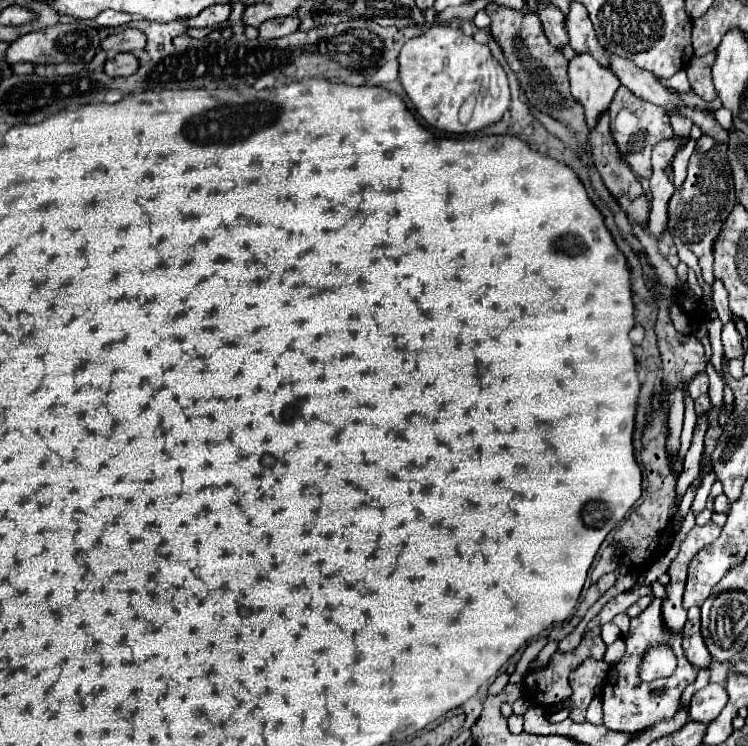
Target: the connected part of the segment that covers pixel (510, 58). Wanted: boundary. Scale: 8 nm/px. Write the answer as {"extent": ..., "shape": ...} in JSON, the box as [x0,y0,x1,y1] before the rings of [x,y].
{"extent":[486,3,590,139],"shape":[[[488,3],[486,13],[492,21],[490,33],[496,39],[496,43],[502,47],[510,69],[516,73],[526,101],[536,111],[542,111],[542,113],[554,117],[556,121],[566,123],[578,135],[588,139],[590,133],[588,133],[588,125],[584,123],[584,109],[580,107],[580,103],[576,103],[576,99],[572,99],[570,89],[568,89],[568,75],[566,75],[568,59],[556,47],[550,45],[550,41],[546,39],[546,35],[542,31],[542,23],[540,23],[538,15],[528,7],[528,3],[524,5],[524,11]]]}

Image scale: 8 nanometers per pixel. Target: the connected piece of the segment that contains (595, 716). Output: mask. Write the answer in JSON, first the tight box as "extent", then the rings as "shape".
{"extent":[586,695,602,725],"shape":[[[596,695],[588,707],[588,717],[586,717],[592,725],[602,725],[602,703],[600,697]]]}

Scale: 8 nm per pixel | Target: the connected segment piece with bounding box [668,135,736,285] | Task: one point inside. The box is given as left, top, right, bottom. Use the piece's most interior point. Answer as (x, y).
(696, 211)

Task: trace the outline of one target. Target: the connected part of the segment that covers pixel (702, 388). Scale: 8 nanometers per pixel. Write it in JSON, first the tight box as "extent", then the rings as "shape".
{"extent":[688,373,708,399],"shape":[[[706,373],[704,375],[698,375],[688,385],[690,385],[690,397],[692,399],[698,399],[700,395],[704,395],[708,391],[708,375]]]}

